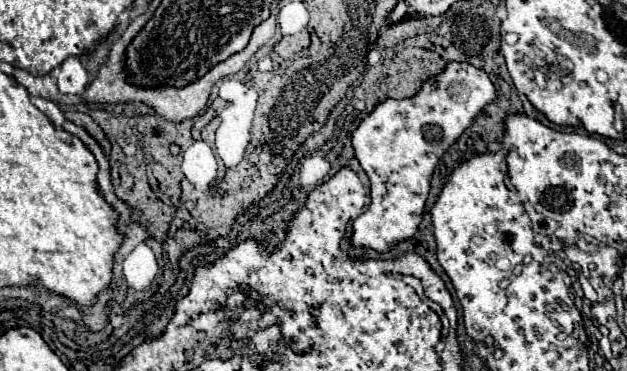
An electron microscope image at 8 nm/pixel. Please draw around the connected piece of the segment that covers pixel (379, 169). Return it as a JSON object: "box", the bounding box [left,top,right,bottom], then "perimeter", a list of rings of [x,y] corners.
{"box":[352,63,496,253],"perimeter":[[[450,63],[444,73],[428,79],[418,95],[414,95],[412,99],[386,99],[384,103],[376,105],[376,109],[358,125],[352,135],[356,159],[360,161],[362,169],[370,179],[370,205],[366,213],[358,215],[352,223],[352,249],[366,247],[374,249],[376,253],[386,253],[396,243],[410,239],[418,231],[434,167],[438,165],[440,157],[450,149],[450,145],[454,145],[454,141],[474,123],[476,115],[494,99],[496,87],[482,69],[472,67],[470,63]]]}

